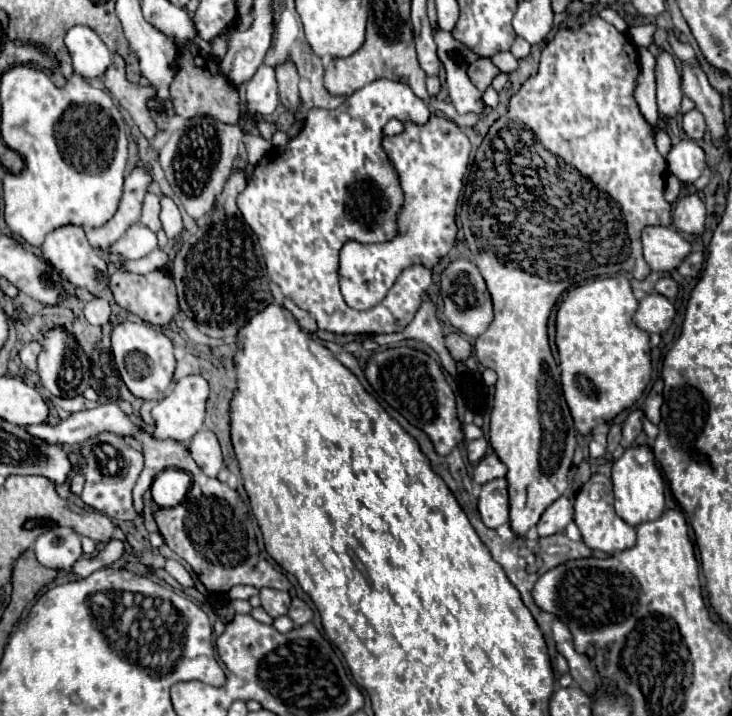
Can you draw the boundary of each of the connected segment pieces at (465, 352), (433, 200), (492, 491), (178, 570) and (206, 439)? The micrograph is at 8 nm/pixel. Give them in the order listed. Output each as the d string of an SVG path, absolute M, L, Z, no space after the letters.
M450 333L450 335L446 337L446 347L448 347L450 355L452 355L456 361L460 361L460 363L464 363L464 361L472 355L472 345L470 345L464 337L460 337L460 335L456 335L456 333Z
M430 115L428 123L424 123L424 125L416 125L412 121L406 121L402 133L382 139L382 147L384 147L384 151L388 155L388 161L392 163L394 171L398 173L400 187L404 191L404 207L400 207L398 235L392 241L370 243L370 245L348 241L340 249L340 269L338 269L340 291L342 291L344 301L352 309L358 309L358 311L372 309L374 305L378 305L386 297L386 293L390 291L390 287L394 285L394 281L398 279L398 275L406 267L418 263L418 265L424 265L424 267L432 269L456 245L456 235L458 235L456 209L458 209L460 191L464 187L464 175L466 175L466 169L468 169L470 151L472 151L472 145L468 141L468 137L460 131L460 127L454 121L450 121L446 117L440 117L440 115Z
M504 477L484 483L478 499L478 511L486 527L496 529L508 523L510 503L508 503L508 483Z
M166 561L166 567L164 567L182 587L192 587L194 585L194 581L192 581L192 577L190 577L190 573L178 563L178 561Z
M200 429L192 441L190 441L190 451L194 461L198 463L198 467L208 475L208 477L216 477L218 471L224 467L222 461L222 451L220 451L220 443L214 431L210 429Z

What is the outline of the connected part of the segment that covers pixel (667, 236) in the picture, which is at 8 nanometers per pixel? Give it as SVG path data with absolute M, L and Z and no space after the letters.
M646 227L642 231L644 259L652 271L674 271L686 255L692 251L692 245L670 227Z

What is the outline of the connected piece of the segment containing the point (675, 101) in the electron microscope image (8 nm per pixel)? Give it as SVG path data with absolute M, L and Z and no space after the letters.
M660 47L656 55L656 99L660 113L664 117L674 117L680 111L682 95L676 63L672 55Z

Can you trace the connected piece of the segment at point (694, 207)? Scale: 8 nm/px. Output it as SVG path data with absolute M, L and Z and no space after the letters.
M690 193L690 195L682 197L672 211L674 227L682 233L702 235L704 233L704 215L706 215L704 201L700 199L698 193Z

